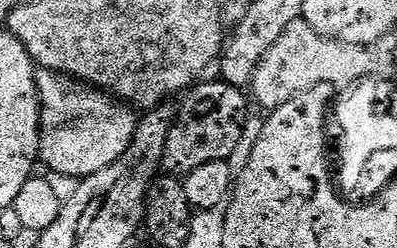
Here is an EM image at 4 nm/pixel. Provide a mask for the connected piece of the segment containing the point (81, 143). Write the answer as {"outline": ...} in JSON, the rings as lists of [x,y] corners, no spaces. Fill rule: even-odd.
{"outline":[[[49,68],[37,71],[36,85],[40,99],[39,159],[48,172],[93,176],[126,154],[136,133],[138,116],[125,101]]]}

